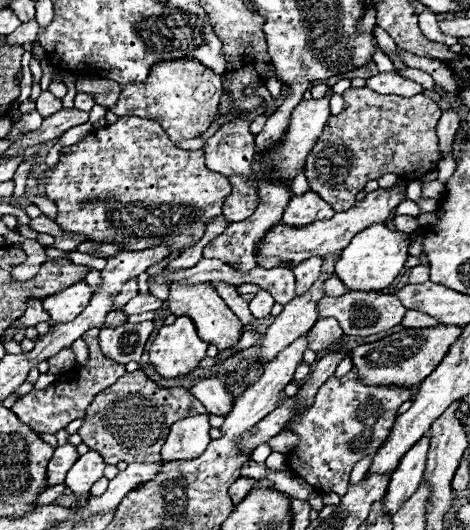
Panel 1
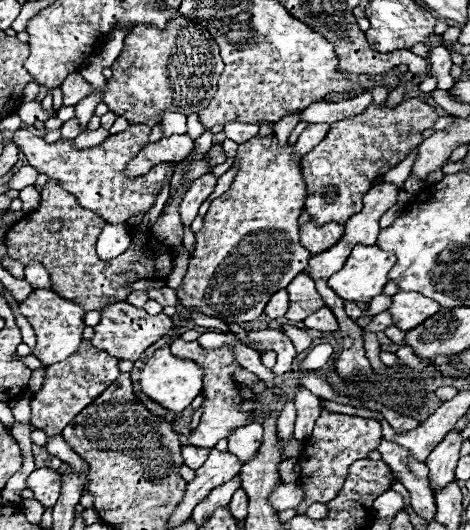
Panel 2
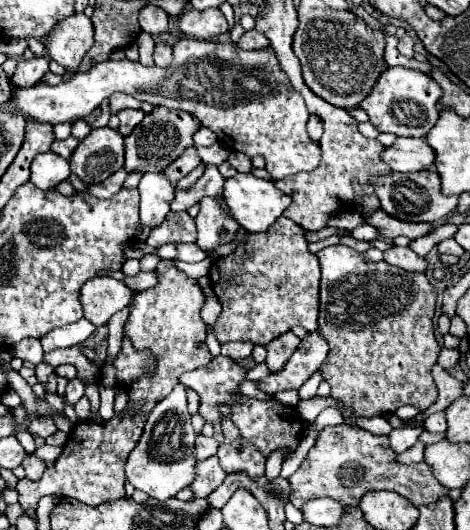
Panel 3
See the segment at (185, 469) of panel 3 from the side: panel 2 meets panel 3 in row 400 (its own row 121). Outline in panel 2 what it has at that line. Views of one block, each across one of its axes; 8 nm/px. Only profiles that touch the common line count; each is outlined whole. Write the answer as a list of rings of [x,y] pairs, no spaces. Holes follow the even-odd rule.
[[[164,112],[160,126],[164,138],[168,138],[168,134],[186,134],[186,116],[180,112]]]

